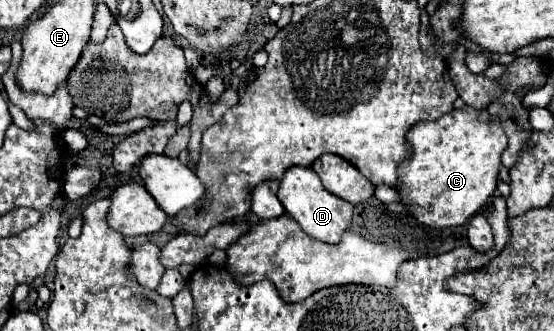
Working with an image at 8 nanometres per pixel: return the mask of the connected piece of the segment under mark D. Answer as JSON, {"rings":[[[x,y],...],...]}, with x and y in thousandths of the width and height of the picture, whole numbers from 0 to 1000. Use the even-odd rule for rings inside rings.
{"rings":[[[525,505],[514,517],[507,541],[507,565],[500,583],[507,619],[514,637],[543,680],[543,692],[583,728],[583,734],[612,734],[616,710],[634,686],[634,656],[637,656],[637,619],[626,613],[623,601],[612,601],[597,589],[576,547],[572,523],[561,505]]]}

